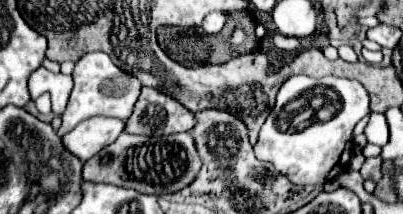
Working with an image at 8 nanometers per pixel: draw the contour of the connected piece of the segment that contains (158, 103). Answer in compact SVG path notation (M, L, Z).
M143 88L135 104L135 112L127 120L125 132L151 136L153 130L157 130L157 136L163 136L189 132L195 124L197 120L193 112L187 110L181 102L155 88Z

